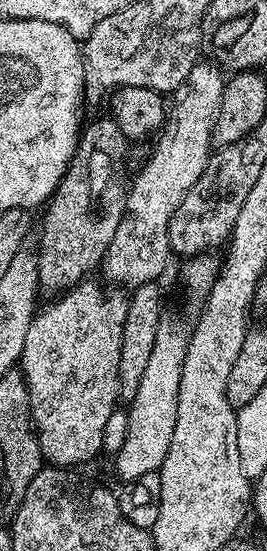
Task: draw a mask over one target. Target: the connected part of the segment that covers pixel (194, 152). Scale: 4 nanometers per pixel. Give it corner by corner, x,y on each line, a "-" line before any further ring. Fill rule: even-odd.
200,61
172,92
166,122
156,135
158,144
155,145
150,160
143,165
142,172
135,179
133,176
129,184
126,212
102,261
101,270
106,271
111,284
133,289
161,280
166,262
172,259
168,237
172,213
176,213
188,189
196,185
212,154
212,125
220,109
223,82
223,72
213,62

